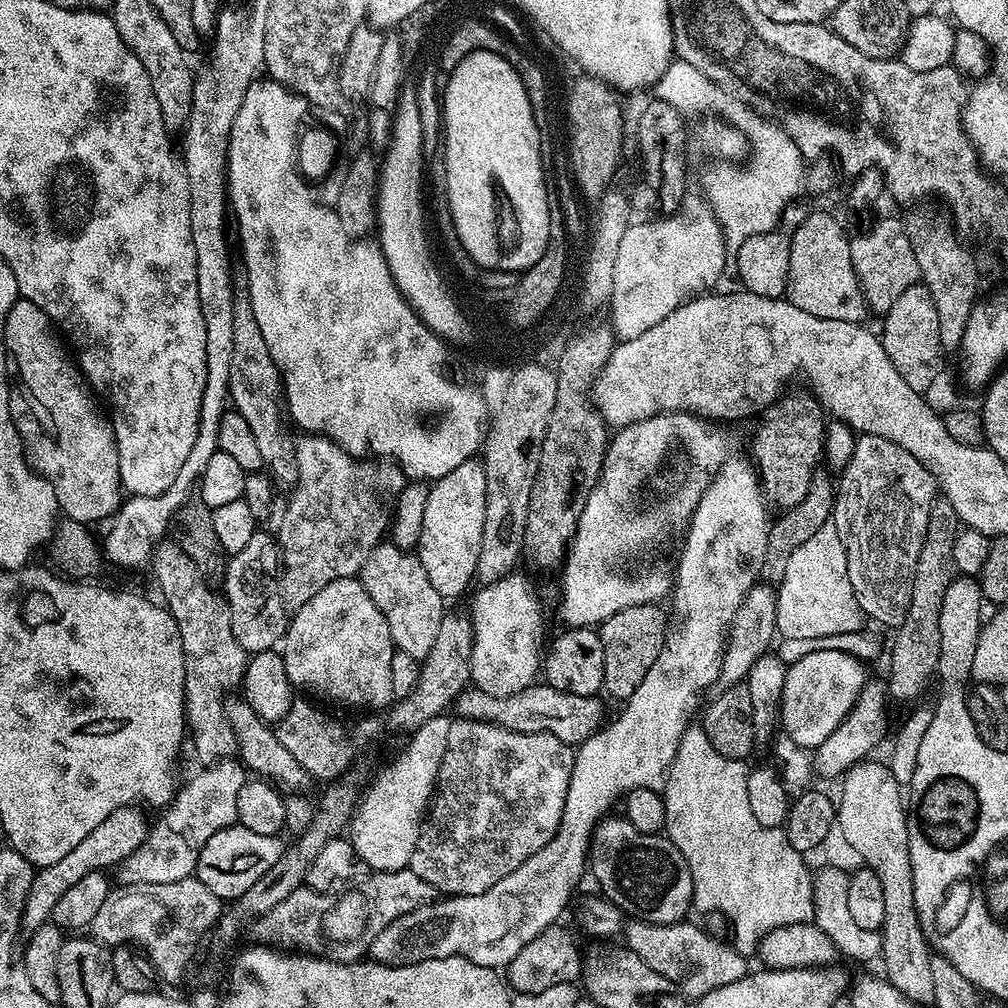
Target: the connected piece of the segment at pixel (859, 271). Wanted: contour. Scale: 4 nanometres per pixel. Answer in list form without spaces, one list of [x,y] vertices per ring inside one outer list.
[[[884,216],[876,220],[865,232],[853,235],[848,245],[852,251],[852,265],[860,283],[864,300],[868,303],[869,313],[883,314],[898,302],[898,297],[910,286],[920,280],[918,258],[914,258],[912,240],[903,219],[895,220],[892,216]]]

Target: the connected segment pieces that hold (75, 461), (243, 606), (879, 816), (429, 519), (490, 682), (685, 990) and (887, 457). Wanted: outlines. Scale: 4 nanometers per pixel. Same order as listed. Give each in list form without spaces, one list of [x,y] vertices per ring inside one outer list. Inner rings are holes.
[[[18,298],[14,306],[10,306],[2,336],[3,351],[10,357],[12,425],[24,443],[24,456],[28,459],[28,465],[50,482],[60,503],[60,511],[67,519],[89,526],[95,525],[95,520],[107,521],[115,516],[122,503],[116,435],[112,433],[109,417],[100,413],[101,405],[70,355],[61,333],[54,327],[49,316],[34,306],[34,302]]]
[[[257,530],[254,538],[250,538],[250,542],[227,561],[227,567],[222,575],[222,582],[224,582],[222,595],[228,603],[228,613],[234,630],[234,638],[238,638],[238,646],[245,653],[273,651],[283,641],[284,633],[288,630],[290,613],[288,607],[284,605],[282,590],[280,589],[278,573],[281,568],[282,553],[277,537],[275,535],[267,536],[264,530]]]
[[[869,758],[867,760],[861,760],[859,764],[852,767],[851,770],[844,773],[842,777],[842,783],[839,785],[840,788],[840,800],[838,796],[838,807],[836,809],[836,818],[838,821],[838,832],[844,835],[844,840],[861,856],[863,867],[874,870],[874,874],[878,874],[878,882],[882,882],[882,894],[884,896],[884,903],[886,909],[886,918],[884,919],[883,926],[880,927],[880,955],[879,959],[884,960],[884,971],[883,975],[886,979],[897,987],[898,990],[906,996],[915,1000],[920,1006],[932,1006],[934,1005],[934,981],[932,981],[930,975],[930,958],[934,954],[933,949],[930,947],[927,940],[924,939],[924,931],[922,926],[918,922],[918,910],[914,906],[914,878],[912,871],[910,870],[910,838],[908,837],[908,814],[906,811],[906,800],[902,795],[902,787],[898,782],[894,780],[894,775],[891,774],[891,770],[887,763],[882,762],[879,764],[876,758]]]
[[[473,458],[462,462],[462,466],[456,467],[455,470],[450,470],[450,474],[446,474],[443,478],[435,481],[427,489],[425,513],[422,517],[421,536],[417,540],[414,547],[414,555],[420,560],[422,569],[426,570],[426,575],[430,578],[430,583],[438,590],[438,594],[443,597],[445,601],[451,602],[455,596],[460,596],[468,588],[468,583],[473,583],[476,575],[476,563],[478,562],[478,550],[482,546],[482,522],[486,522],[486,470],[483,463],[479,459]]]
[[[513,570],[479,590],[470,609],[474,630],[471,683],[486,690],[486,694],[506,698],[537,683],[541,675],[542,653],[546,648],[544,608],[539,594],[520,570]]]
[[[632,918],[623,926],[622,939],[626,948],[636,954],[646,966],[657,971],[677,988],[684,998],[699,998],[710,994],[710,990],[718,990],[722,986],[730,986],[730,982],[738,982],[749,975],[749,961],[731,943],[725,942],[710,934],[696,924],[681,922],[679,924],[651,924],[639,918]]]
[[[863,434],[855,437],[853,453],[850,454],[849,461],[839,476],[836,484],[836,501],[832,507],[832,521],[837,527],[842,546],[845,547],[846,565],[854,595],[869,621],[877,620],[878,623],[885,624],[889,630],[895,630],[910,609],[914,566],[918,566],[918,554],[922,554],[930,506],[938,496],[936,481],[932,479],[926,466],[922,466],[922,462],[918,462],[914,454],[906,454],[902,446],[886,438]]]

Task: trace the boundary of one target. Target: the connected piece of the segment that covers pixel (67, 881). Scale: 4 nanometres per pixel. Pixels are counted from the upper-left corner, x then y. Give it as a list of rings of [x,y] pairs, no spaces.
[[[129,806],[114,810],[114,814],[110,814],[106,822],[94,826],[94,830],[90,830],[90,834],[86,834],[86,838],[82,838],[82,842],[78,842],[74,850],[70,850],[70,854],[65,854],[59,862],[54,862],[54,866],[46,866],[33,875],[30,894],[26,896],[24,907],[22,928],[25,933],[29,934],[38,930],[38,926],[49,923],[58,898],[62,898],[62,894],[66,894],[70,886],[82,882],[86,874],[104,872],[109,870],[108,868],[115,869],[126,858],[130,858],[130,854],[134,854],[138,846],[142,846],[142,842],[148,836],[150,820],[147,820],[138,809],[139,807]]]

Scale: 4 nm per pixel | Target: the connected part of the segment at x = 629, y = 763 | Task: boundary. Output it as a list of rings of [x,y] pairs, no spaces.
[[[729,455],[728,461],[722,465],[720,473],[712,480],[694,510],[691,520],[687,521],[688,538],[684,542],[684,550],[676,568],[674,564],[674,587],[670,593],[672,623],[665,636],[662,652],[650,666],[641,685],[625,701],[621,714],[575,749],[566,805],[554,838],[522,862],[517,870],[511,871],[482,894],[445,897],[392,922],[386,932],[376,937],[370,945],[368,952],[373,961],[392,965],[417,964],[418,961],[458,956],[487,968],[502,970],[509,967],[516,954],[528,942],[560,920],[559,916],[570,900],[569,893],[575,888],[583,872],[585,875],[593,830],[612,810],[612,804],[618,798],[623,799],[635,788],[663,791],[667,784],[669,767],[677,753],[678,742],[690,726],[689,713],[698,702],[698,693],[717,683],[722,651],[732,620],[747,592],[761,579],[762,562],[766,558],[770,515],[768,516],[769,509],[764,495],[760,492],[760,478],[751,459],[743,460],[736,455]]]

